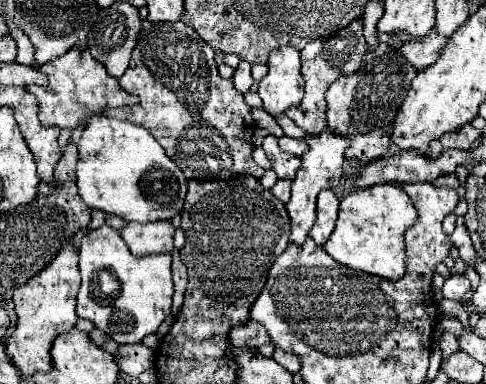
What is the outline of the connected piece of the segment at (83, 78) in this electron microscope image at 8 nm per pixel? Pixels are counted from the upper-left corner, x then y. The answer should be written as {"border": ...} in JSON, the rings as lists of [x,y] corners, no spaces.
{"border":[[[71,49],[67,55],[49,61],[47,65],[39,67],[47,77],[49,85],[41,89],[29,89],[35,95],[39,105],[39,121],[43,127],[61,127],[61,129],[75,129],[83,121],[101,115],[107,107],[125,107],[137,105],[139,99],[135,95],[123,93],[119,89],[117,79],[109,77],[105,69],[91,57],[89,51]]]}

